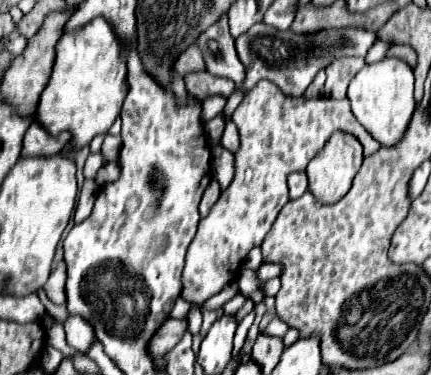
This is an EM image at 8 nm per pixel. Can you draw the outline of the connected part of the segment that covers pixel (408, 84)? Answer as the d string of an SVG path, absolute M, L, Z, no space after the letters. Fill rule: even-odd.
M385 58L377 64L363 66L351 80L347 98L361 126L385 148L393 148L407 132L409 120L415 110L413 100L413 70L395 58Z

